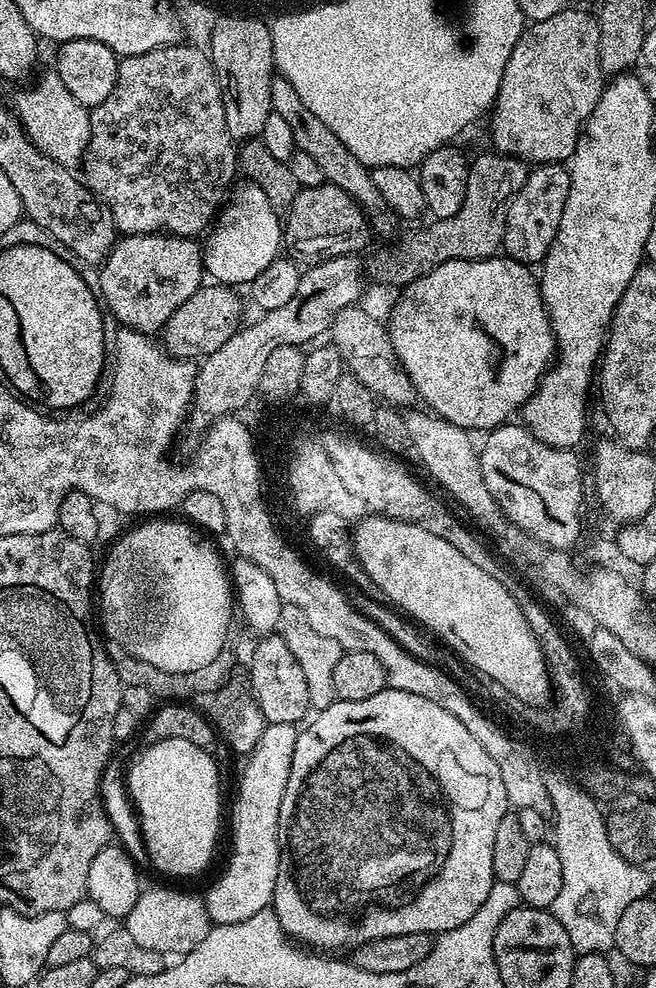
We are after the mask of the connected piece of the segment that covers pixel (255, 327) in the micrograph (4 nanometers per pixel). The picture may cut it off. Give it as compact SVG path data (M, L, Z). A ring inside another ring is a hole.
M353 254L350 256L335 256L329 260L316 260L313 268L305 267L300 273L298 290L294 290L294 298L290 302L285 302L283 306L278 306L278 310L270 310L263 313L253 324L245 323L243 327L235 332L214 354L203 357L199 361L196 369L196 391L192 394L190 405L190 420L200 427L200 430L207 429L216 423L217 420L239 413L239 408L244 408L255 397L258 392L262 366L266 366L266 358L270 358L270 353L280 344L294 344L297 346L308 346L320 335L327 333L332 326L332 320L342 310L353 307L356 300L364 292L364 280L366 281L366 268L361 257Z

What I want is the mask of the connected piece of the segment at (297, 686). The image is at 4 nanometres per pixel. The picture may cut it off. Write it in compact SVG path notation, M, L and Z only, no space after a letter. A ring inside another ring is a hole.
M264 634L257 640L260 641L252 652L252 669L247 669L246 675L252 682L252 693L265 721L269 724L299 725L310 712L310 689L306 686L302 669L298 662L294 662L290 646L286 646L279 634Z

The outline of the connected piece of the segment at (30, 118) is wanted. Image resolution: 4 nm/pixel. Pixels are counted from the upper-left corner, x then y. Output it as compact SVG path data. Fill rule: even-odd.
M54 70L44 72L32 88L20 92L16 96L14 111L24 133L30 137L34 146L42 154L46 154L63 168L75 169L84 159L84 151L90 142L90 122L92 121L89 109L66 90L62 78Z

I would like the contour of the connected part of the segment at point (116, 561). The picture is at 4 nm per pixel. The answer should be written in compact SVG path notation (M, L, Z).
M148 518L137 528L132 528L108 553L104 556L104 565L99 565L98 568L98 597L103 601L104 621L99 623L99 627L106 626L108 632L120 640L122 644L127 645L127 648L132 649L136 655L142 656L145 660L150 660L154 664L159 664L161 668L176 669L176 658L180 654L180 646L184 642L198 642L198 638L204 636L204 640L208 642L220 642L223 639L224 625L228 618L228 601L234 598L234 589L230 579L229 569L226 567L226 560L216 553L216 548L211 544L209 537L203 531L197 530L193 525L180 520L168 520L172 518Z

